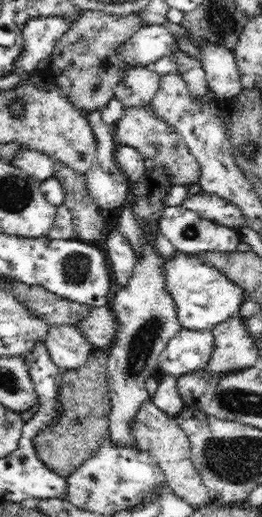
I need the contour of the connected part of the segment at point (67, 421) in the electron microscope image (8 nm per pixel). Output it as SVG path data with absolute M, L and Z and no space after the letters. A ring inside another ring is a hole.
M94 348L85 364L75 370L62 371L62 387L59 391L62 409L59 422L34 436L34 448L46 467L68 478L86 462L108 436L111 405L108 389L108 360L106 349Z

